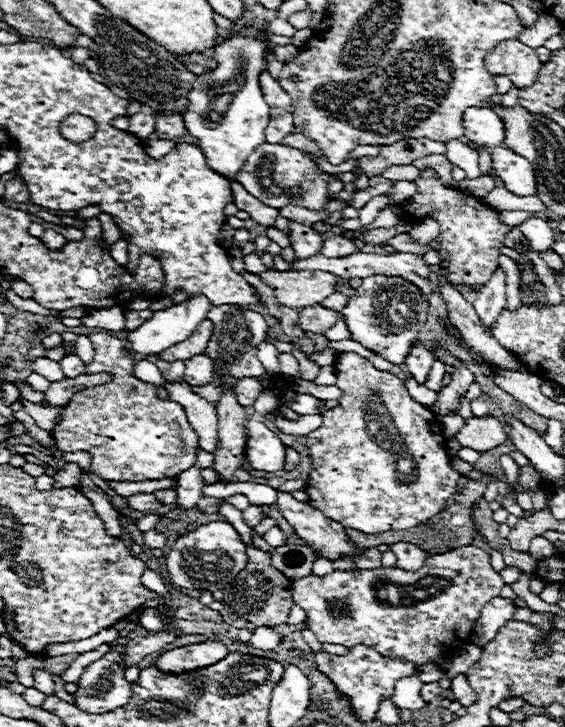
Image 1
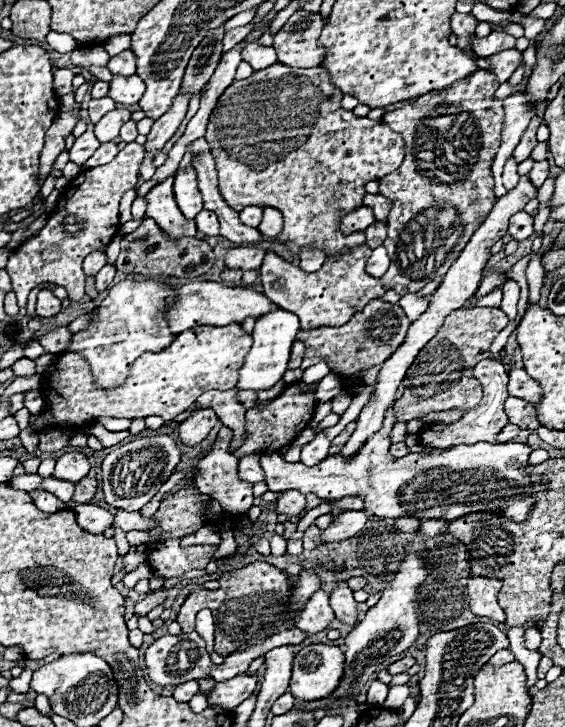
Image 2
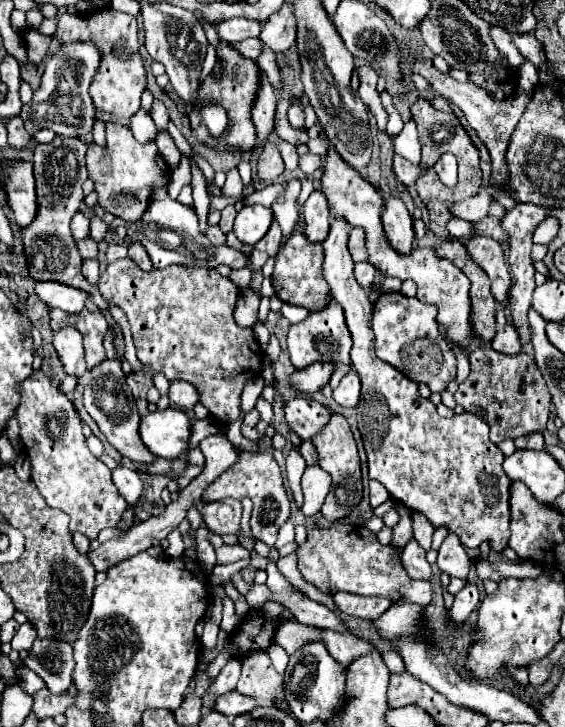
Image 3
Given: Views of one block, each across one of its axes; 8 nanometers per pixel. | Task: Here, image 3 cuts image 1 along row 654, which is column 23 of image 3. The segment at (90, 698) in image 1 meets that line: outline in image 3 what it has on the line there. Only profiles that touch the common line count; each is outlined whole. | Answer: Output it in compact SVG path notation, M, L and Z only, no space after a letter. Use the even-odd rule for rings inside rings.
M92 40L62 44L54 54L46 56L42 82L38 90L34 90L30 104L24 104L20 112L30 134L36 132L36 128L48 128L68 138L84 138L88 132L92 132L92 126L98 118L88 94L88 86L92 84L92 76L100 66L100 58L100 50L96 44L92 44Z

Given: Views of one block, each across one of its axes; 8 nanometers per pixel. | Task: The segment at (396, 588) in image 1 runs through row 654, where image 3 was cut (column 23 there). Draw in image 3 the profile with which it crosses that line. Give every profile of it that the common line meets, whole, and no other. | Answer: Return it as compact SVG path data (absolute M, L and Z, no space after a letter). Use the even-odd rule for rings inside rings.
M44 370L34 372L20 384L20 398L22 402L16 412L20 438L32 462L32 482L38 486L46 504L64 510L70 516L70 532L82 532L90 540L94 540L100 530L114 528L128 508L128 502L118 494L110 470L88 450L74 404L52 386Z

